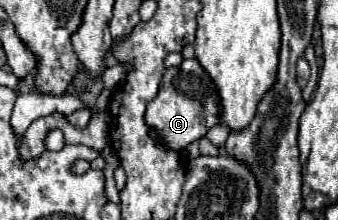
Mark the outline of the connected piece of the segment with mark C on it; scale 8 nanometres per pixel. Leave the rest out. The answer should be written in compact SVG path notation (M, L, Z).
M183 60L181 66L165 70L159 86L159 94L147 104L147 112L145 112L145 124L155 144L161 144L173 152L181 152L191 142L201 140L209 132L209 122L207 124L201 122L201 108L203 108L203 118L205 120L211 118L211 126L219 124L221 100L213 80L203 70L203 66L197 60Z

